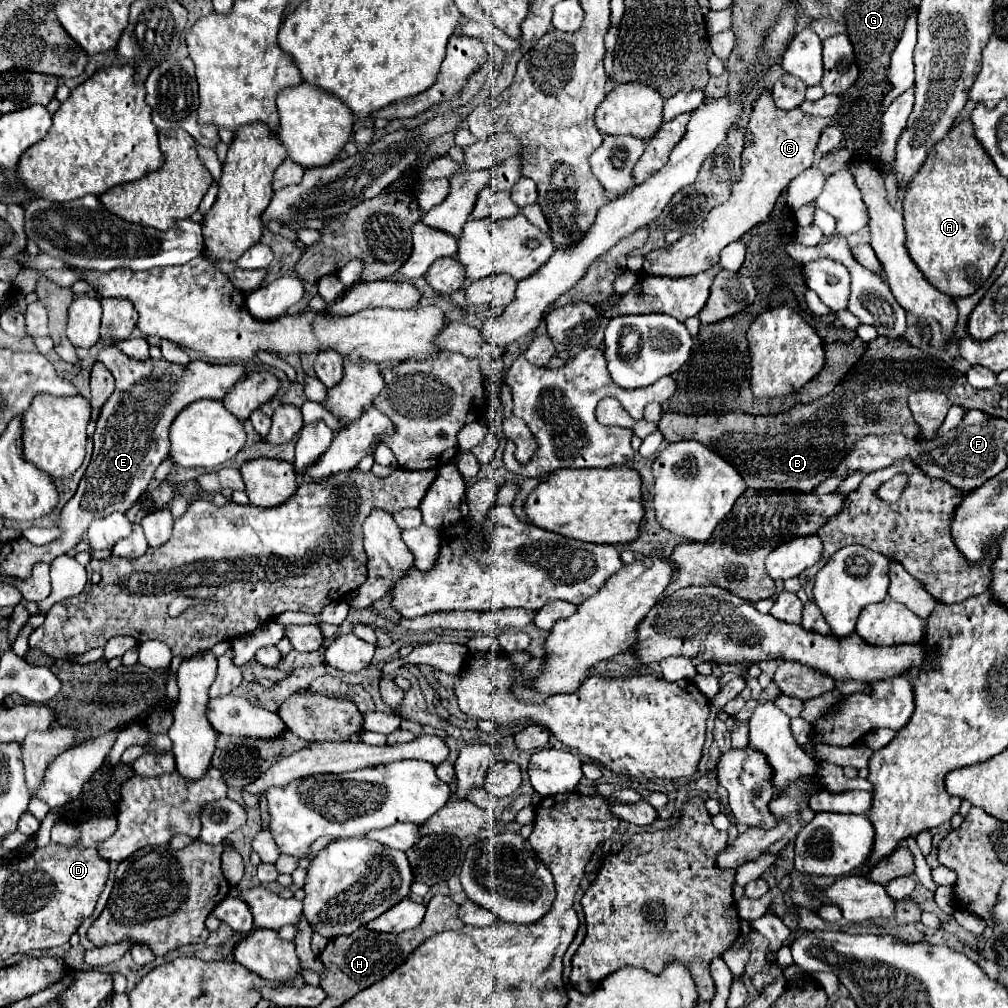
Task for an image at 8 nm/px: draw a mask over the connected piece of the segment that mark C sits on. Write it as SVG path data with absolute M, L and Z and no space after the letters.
M763 91L763 95L755 101L753 105L753 113L751 113L751 121L747 125L747 145L743 151L743 177L739 183L733 185L733 195L727 203L717 205L707 219L703 221L703 225L699 229L695 229L691 235L683 235L677 243L673 243L671 247L661 247L655 251L649 251L645 255L643 261L643 271L647 275L659 275L659 277L689 277L689 275L699 275L707 269L711 269L713 265L719 263L719 253L723 247L727 247L733 241L739 241L741 235L745 235L749 229L753 229L757 223L765 221L777 201L777 197L781 195L781 191L789 185L791 179L795 179L799 173L803 173L807 167L813 165L813 153L815 147L819 143L819 135L823 133L823 129L827 125L835 125L839 123L837 117L831 119L821 119L821 117L811 117L805 115L799 107L791 109L791 111L783 111L779 107L775 107L771 93Z

